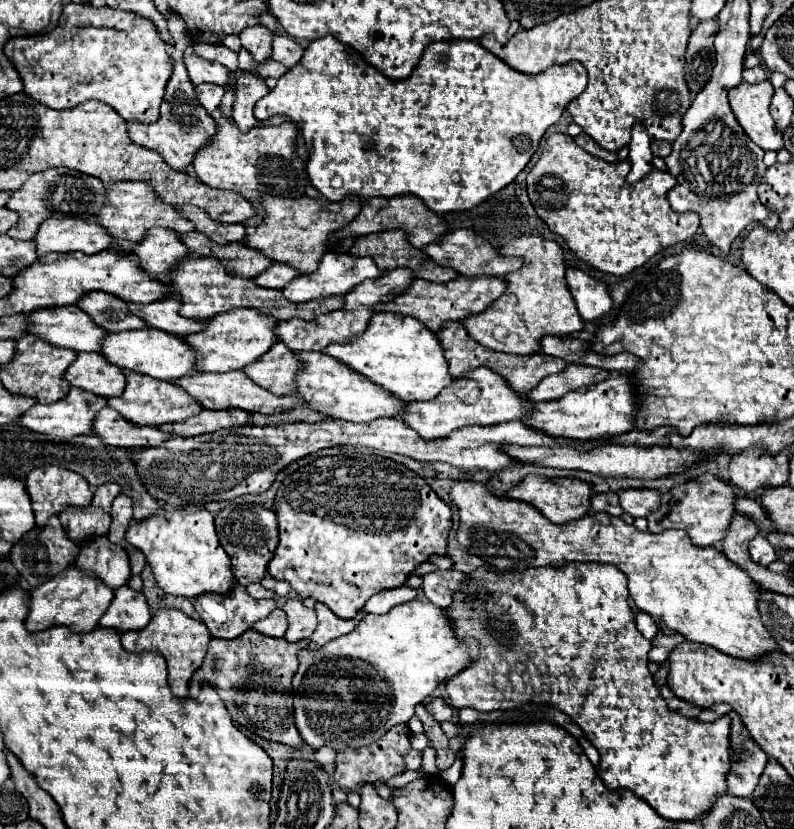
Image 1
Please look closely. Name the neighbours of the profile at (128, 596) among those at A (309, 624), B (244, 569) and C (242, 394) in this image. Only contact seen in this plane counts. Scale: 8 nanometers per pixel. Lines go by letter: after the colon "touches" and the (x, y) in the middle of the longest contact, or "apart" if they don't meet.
A: apart
B: apart
C: apart

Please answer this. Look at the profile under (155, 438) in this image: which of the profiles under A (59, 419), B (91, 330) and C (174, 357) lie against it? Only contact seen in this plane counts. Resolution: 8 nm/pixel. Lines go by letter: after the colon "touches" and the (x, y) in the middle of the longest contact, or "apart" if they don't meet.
A: touches (94, 416)
B: apart
C: apart

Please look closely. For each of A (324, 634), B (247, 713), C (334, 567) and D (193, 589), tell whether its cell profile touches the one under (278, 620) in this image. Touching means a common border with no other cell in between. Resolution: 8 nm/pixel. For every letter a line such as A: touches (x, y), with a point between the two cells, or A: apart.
A: apart
B: touches (266, 634)
C: apart
D: apart

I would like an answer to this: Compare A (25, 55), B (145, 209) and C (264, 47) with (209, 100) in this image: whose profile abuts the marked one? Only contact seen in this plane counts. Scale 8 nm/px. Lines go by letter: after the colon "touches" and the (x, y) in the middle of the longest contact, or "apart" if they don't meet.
A: apart
B: apart
C: apart

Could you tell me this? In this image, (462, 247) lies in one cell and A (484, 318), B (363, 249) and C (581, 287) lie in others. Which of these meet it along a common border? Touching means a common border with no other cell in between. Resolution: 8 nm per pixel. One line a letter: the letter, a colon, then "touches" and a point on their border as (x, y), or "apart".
A: touches (510, 256)
B: touches (439, 264)
C: apart

